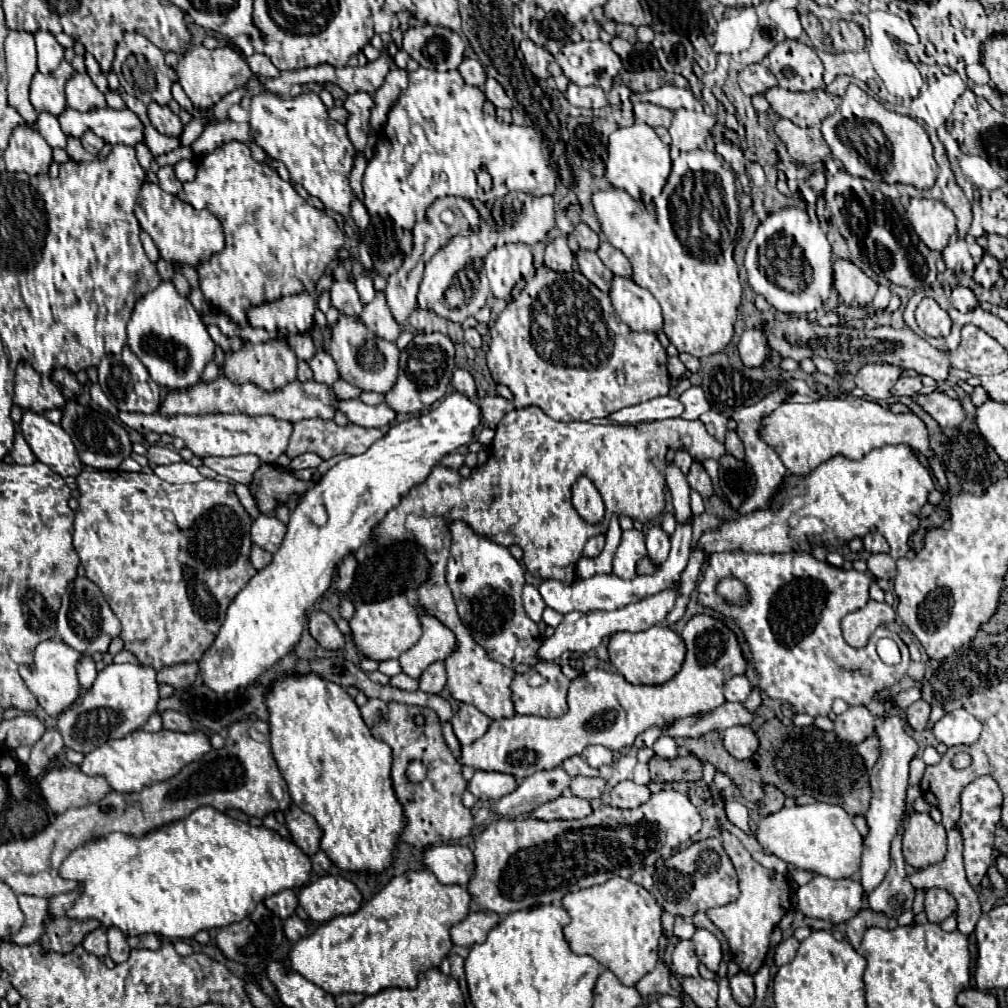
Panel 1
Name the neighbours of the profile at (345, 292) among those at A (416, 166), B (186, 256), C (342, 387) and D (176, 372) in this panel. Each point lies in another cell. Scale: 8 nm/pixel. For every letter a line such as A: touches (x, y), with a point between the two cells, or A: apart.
A: apart
B: apart
C: apart
D: apart

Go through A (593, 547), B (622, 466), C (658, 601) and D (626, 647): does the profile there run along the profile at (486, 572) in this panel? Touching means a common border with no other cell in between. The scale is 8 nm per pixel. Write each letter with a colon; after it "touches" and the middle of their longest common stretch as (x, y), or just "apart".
A: apart
B: touches (480, 534)
C: touches (537, 650)
D: apart

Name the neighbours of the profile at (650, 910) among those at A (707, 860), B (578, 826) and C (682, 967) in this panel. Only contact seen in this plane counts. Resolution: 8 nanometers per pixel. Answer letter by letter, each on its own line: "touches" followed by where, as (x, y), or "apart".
A: touches (657, 902)
B: touches (593, 886)
C: apart

